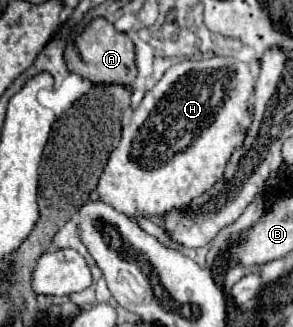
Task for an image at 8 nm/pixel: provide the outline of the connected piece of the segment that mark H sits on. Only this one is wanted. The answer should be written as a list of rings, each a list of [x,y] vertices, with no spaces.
[[[231,57],[213,59],[187,59],[171,67],[161,81],[145,93],[139,107],[133,111],[131,125],[123,129],[123,137],[105,165],[99,179],[99,199],[113,209],[129,215],[157,215],[163,217],[171,207],[183,207],[191,199],[199,197],[207,187],[213,187],[225,171],[227,159],[243,143],[243,135],[251,125],[247,113],[247,101],[253,93],[253,77],[247,63]]]

